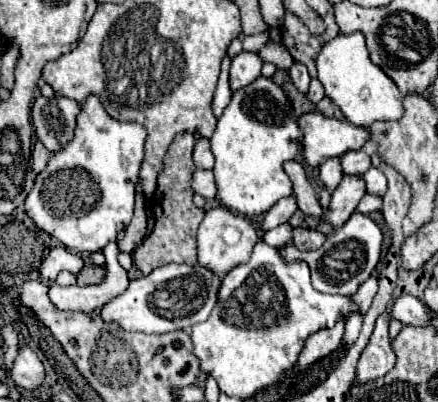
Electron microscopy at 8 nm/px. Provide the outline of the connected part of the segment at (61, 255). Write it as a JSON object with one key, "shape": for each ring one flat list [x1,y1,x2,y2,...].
{"shape":[[55,246,55,248,51,248,51,250,47,252,47,256,41,260,39,272,41,272,41,278,53,282,53,280,59,276,59,272,67,270,67,272,71,272,71,274,79,274,79,270,81,270,83,266,85,266,85,262,83,262,83,258,81,258,79,254,71,254,67,248]]}

